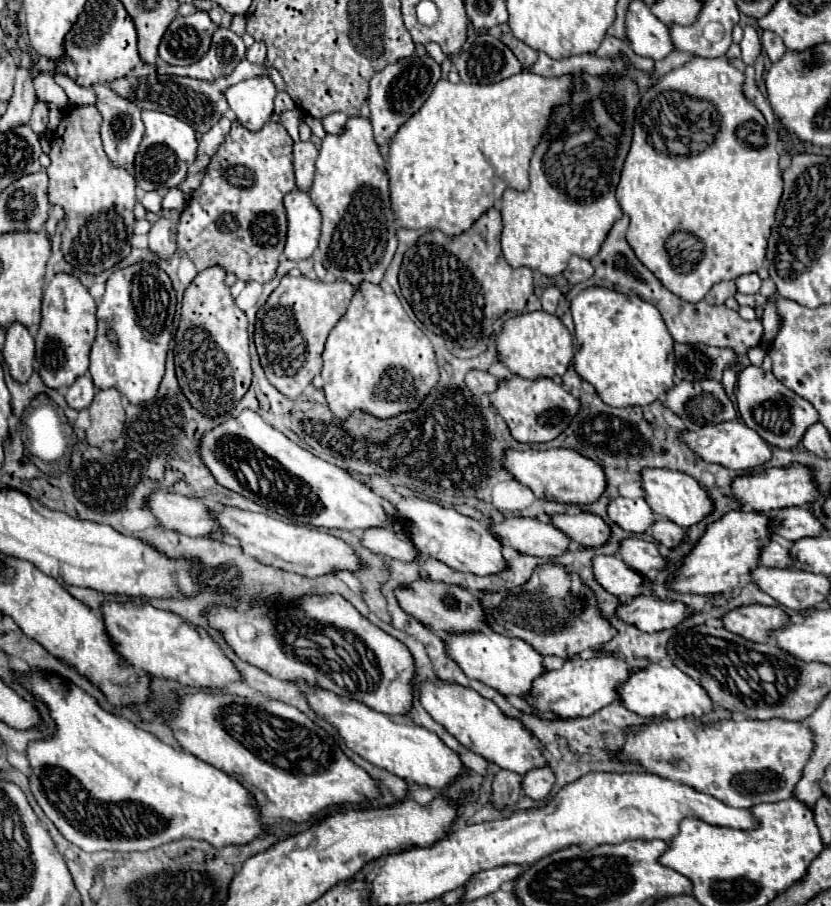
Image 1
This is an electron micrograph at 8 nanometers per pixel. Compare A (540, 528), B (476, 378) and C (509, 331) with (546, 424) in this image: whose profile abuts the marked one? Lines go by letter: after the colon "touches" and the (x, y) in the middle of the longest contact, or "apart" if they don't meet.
A: apart
B: touches (495, 389)
C: touches (533, 379)

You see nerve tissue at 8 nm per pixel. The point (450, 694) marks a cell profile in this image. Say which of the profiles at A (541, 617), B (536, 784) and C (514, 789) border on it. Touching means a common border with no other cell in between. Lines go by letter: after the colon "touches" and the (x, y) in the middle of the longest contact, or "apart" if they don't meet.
A: apart
B: touches (535, 768)
C: touches (510, 771)

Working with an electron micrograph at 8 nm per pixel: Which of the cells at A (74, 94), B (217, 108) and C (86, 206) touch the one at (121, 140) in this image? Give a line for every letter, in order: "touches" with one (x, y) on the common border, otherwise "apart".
A: touches (95, 94)
B: touches (124, 97)
C: touches (103, 147)

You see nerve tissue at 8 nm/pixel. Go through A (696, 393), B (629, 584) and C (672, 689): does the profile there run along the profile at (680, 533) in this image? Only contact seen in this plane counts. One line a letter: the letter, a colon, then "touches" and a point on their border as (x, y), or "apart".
A: apart
B: apart
C: apart

